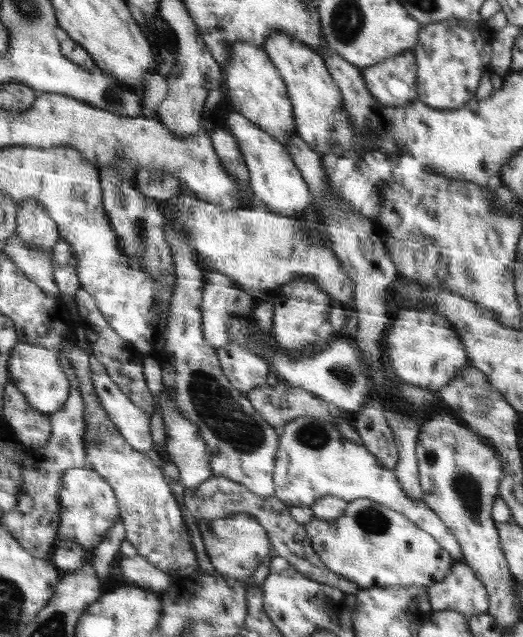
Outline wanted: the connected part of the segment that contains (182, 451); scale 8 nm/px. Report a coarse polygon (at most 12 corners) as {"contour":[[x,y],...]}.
{"contour":[[161,392],[166,451],[181,485],[214,476],[202,433]]}

